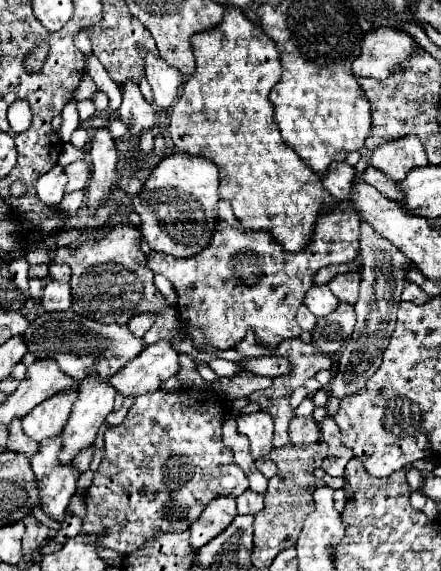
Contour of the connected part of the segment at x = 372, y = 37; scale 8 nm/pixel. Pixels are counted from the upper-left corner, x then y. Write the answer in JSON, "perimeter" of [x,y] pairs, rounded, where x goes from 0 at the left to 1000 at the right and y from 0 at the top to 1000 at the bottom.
{"perimeter":[[[882,47],[846,51],[819,72],[819,93],[800,107],[800,131],[873,138],[896,114],[927,103],[941,79],[941,68],[918,54],[882,54]]]}

